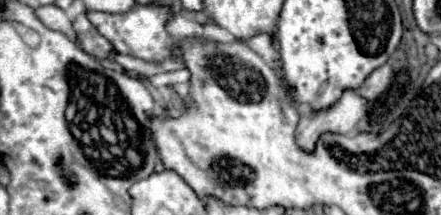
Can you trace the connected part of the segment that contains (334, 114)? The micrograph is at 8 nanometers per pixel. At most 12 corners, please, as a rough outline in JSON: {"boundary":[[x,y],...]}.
{"boundary":[[356,91],[324,111],[300,113],[296,143],[312,153],[322,133],[354,135],[366,113]]}

